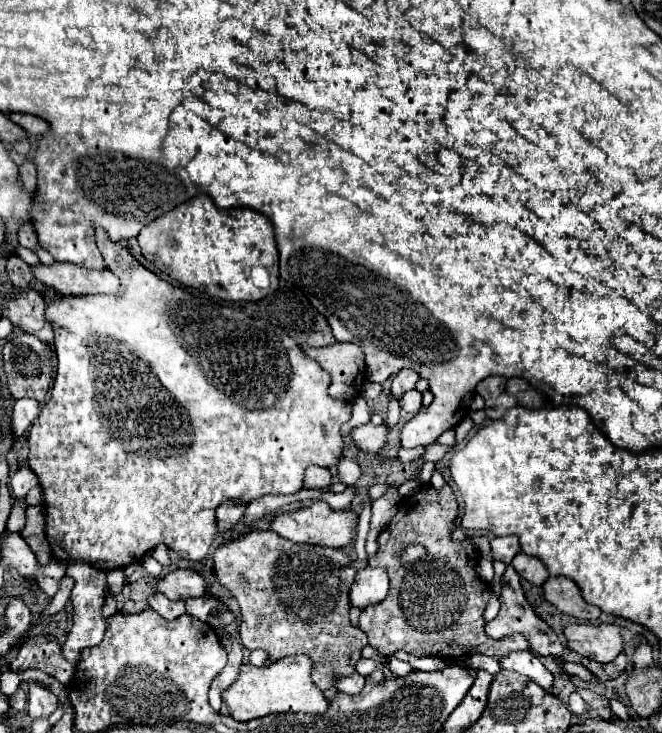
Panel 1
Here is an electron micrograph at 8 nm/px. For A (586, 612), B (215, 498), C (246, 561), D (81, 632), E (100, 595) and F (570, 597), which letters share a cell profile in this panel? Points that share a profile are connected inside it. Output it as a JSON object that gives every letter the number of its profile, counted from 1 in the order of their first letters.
{"A":1,"B":2,"C":3,"D":4,"E":4,"F":1}

